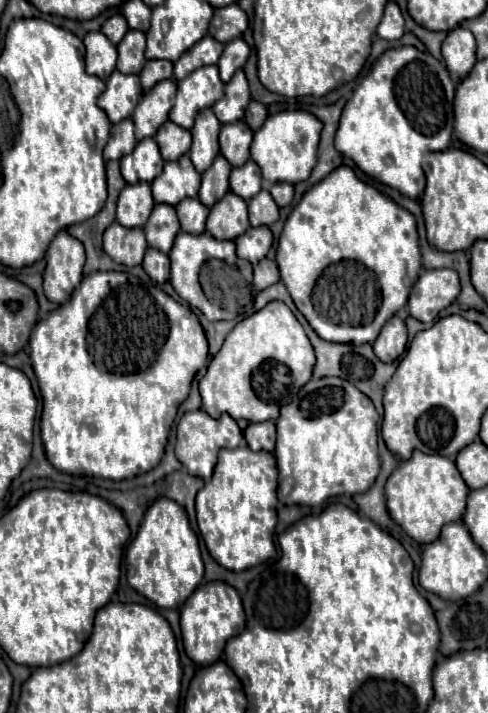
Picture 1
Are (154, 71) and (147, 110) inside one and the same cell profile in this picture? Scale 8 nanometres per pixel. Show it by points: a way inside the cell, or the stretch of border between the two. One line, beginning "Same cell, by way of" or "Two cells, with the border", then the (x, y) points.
Two cells, with the border (143, 92), (148, 92), (149, 88), (153, 88), (153, 86), (155, 84), (160, 83), (161, 80), (173, 79)

